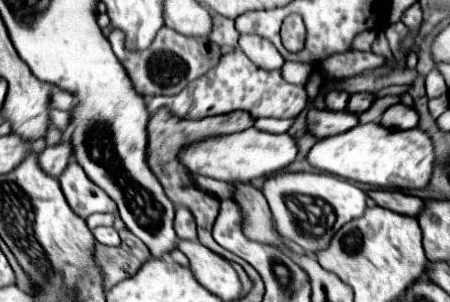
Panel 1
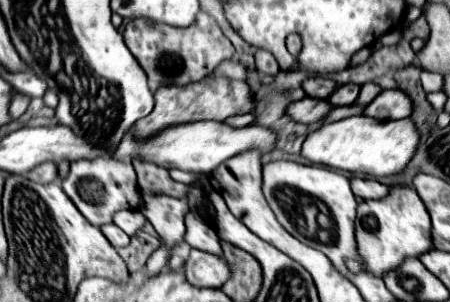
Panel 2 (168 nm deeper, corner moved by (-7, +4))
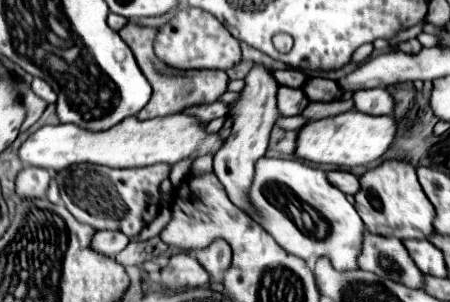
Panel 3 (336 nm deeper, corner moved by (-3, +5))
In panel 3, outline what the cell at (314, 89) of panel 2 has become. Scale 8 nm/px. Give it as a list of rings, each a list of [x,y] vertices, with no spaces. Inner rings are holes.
[[[286,68],[286,70],[272,70],[272,78],[276,78],[276,82],[278,82],[280,86],[302,88],[308,76],[306,76],[304,72],[300,72],[300,70],[292,70],[292,68]]]

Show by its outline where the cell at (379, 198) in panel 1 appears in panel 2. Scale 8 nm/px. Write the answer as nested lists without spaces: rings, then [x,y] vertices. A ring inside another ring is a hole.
[[[352,179],[352,191],[360,197],[360,199],[384,199],[388,195],[388,187],[374,181],[374,179]]]

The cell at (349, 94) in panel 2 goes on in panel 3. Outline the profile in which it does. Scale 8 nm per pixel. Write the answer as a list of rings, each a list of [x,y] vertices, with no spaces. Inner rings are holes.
[[[308,78],[306,86],[302,86],[302,92],[312,102],[332,102],[342,96],[340,86],[328,78]]]

